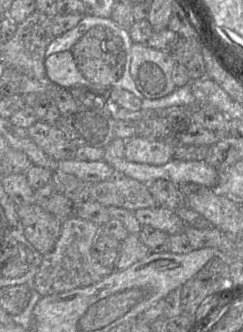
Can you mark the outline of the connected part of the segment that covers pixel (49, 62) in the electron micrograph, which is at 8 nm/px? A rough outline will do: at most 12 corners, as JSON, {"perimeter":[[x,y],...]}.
{"perimeter":[[71,51],[45,57],[45,75],[70,90],[90,86]]}

